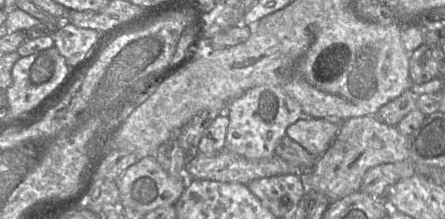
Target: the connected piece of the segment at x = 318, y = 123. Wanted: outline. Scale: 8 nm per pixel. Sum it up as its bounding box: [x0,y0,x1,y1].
[286,117,340,156]

